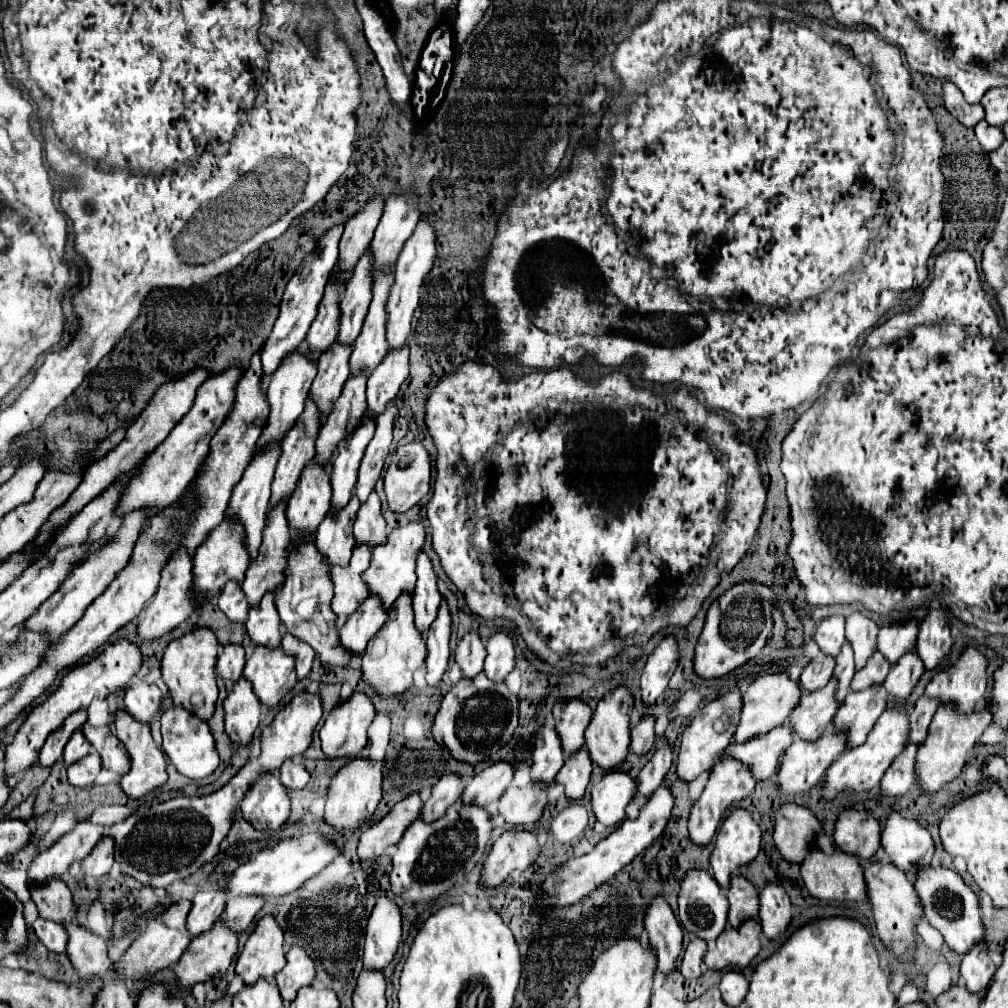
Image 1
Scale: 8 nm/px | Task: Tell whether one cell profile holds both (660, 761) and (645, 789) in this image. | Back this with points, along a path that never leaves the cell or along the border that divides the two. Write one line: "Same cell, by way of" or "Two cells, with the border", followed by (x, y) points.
Same cell, by way of (653, 782)

